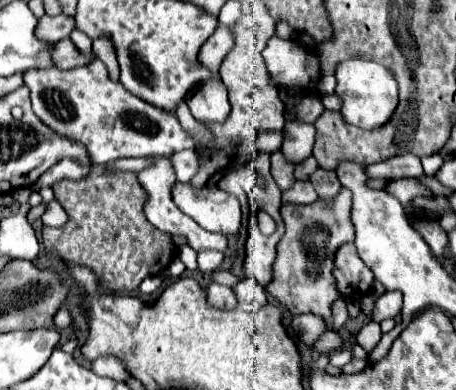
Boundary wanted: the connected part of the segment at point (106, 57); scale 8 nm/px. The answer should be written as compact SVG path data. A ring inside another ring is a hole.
M98 38L92 42L92 52L96 54L96 58L100 58L108 72L112 74L112 78L118 80L118 70L116 70L116 52L114 52L114 42L108 42L108 38Z

